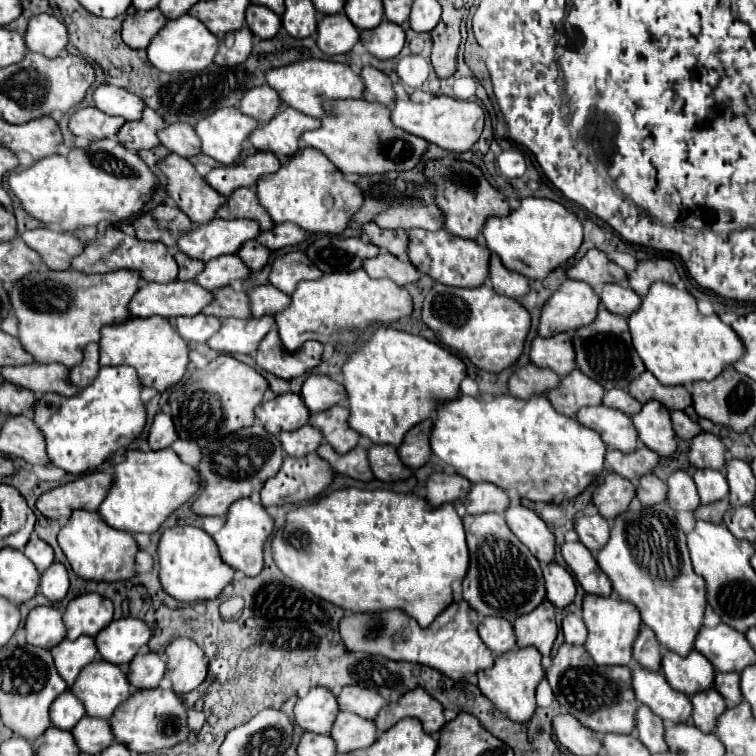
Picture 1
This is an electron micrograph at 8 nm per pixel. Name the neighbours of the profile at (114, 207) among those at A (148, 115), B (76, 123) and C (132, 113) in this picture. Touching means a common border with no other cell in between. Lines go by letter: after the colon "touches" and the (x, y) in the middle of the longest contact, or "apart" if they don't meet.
A: touches (125, 146)
B: touches (103, 138)
C: apart

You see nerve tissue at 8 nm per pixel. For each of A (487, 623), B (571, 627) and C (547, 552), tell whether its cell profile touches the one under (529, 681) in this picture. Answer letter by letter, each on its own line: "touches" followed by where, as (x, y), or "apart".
A: touches (506, 651)
B: apart
C: apart

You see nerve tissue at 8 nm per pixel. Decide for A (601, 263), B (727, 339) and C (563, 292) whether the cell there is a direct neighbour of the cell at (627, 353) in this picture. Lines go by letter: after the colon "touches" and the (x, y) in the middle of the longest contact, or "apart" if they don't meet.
A: apart
B: touches (633, 346)
C: touches (588, 323)

